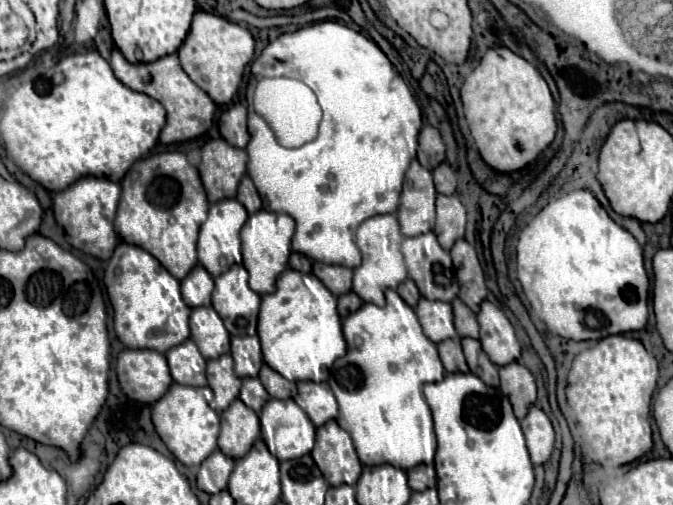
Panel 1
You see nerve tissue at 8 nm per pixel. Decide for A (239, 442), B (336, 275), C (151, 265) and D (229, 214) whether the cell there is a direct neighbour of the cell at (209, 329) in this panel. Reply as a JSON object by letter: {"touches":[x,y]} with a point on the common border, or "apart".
{"A":"apart","B":"apart","C":{"touches":[188,324]},"D":"apart"}

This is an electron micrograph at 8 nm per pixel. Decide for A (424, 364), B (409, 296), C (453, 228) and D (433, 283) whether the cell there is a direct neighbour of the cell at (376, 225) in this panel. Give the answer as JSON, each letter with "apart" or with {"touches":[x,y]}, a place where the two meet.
{"A":{"touches":[384,298]},"B":{"touches":[401,282]},"C":"apart","D":{"touches":[403,257]}}

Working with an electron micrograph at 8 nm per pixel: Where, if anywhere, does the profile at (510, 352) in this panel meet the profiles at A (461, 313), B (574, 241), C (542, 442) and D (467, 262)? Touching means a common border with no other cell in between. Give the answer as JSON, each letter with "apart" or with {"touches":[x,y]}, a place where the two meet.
{"A":{"touches":[478,326]},"B":"apart","C":"apart","D":{"touches":[480,303]}}

